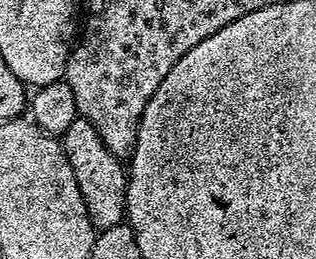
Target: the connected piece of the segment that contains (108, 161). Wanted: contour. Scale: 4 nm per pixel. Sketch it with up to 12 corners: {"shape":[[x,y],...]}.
{"shape":[[71,121],[59,142],[89,220],[125,219],[126,164],[95,125]]}

